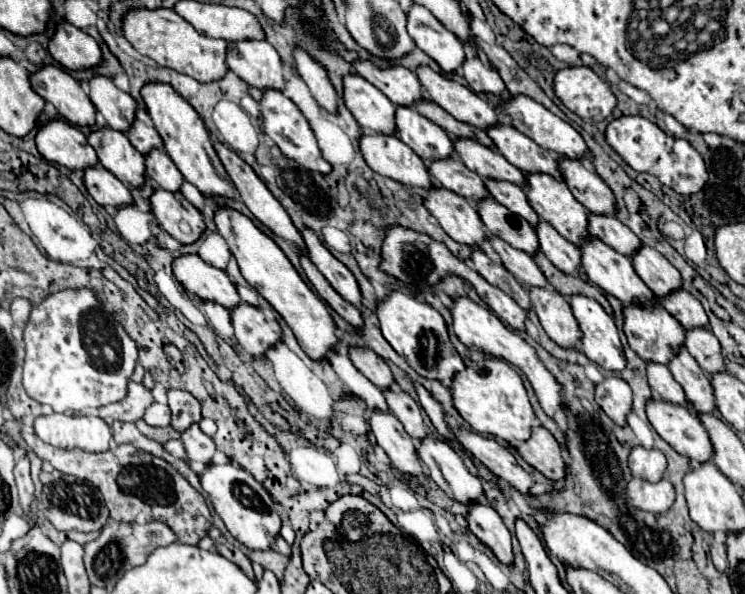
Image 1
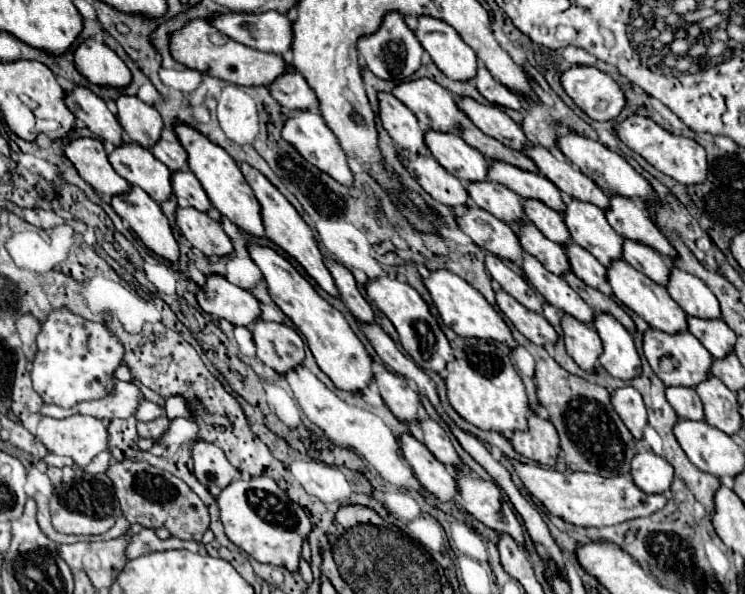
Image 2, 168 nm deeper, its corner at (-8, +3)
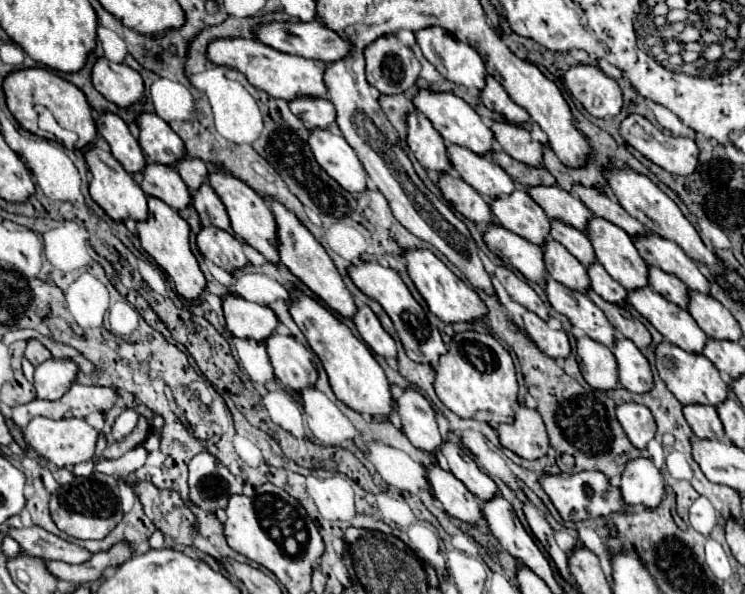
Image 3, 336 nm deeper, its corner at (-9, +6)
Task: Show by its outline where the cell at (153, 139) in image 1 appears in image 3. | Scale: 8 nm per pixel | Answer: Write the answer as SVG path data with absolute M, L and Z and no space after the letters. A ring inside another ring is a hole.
M186 157L182 159L178 165L176 165L180 177L184 179L184 183L188 185L190 193L196 193L204 183L208 183L208 177L210 177L210 169L204 161L200 159L192 159L192 157Z

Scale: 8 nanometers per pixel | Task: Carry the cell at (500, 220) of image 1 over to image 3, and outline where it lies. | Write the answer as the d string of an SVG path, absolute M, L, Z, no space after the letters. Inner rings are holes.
M554 239L546 241L544 247L544 261L546 261L546 269L548 275L562 283L568 289L574 289L578 293L588 293L590 291L590 277L586 267L574 257L570 255L566 249L562 249L562 245Z

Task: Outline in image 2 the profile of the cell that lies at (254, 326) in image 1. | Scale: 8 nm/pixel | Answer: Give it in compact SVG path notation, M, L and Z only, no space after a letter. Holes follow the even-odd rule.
M259 318L255 320L251 332L257 348L257 358L275 372L283 374L303 362L305 344L293 328Z

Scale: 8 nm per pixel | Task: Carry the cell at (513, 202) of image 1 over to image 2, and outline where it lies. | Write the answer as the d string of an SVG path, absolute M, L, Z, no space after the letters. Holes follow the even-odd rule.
M527 198L523 202L523 210L525 210L527 220L531 220L549 240L553 240L557 244L569 242L571 236L569 236L569 230L567 230L563 216L559 212L555 212L541 200L531 200L531 198Z

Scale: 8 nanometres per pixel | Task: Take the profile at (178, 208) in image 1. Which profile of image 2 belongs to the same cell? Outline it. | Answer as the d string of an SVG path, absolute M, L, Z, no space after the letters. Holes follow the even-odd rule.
M179 206L175 212L175 220L181 234L205 256L225 256L233 252L229 236L213 218L209 218L207 212L197 212L191 206Z

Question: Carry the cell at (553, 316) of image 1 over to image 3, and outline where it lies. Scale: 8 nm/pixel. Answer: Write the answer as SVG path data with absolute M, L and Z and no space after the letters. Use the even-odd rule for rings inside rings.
M590 337L578 339L578 365L586 383L598 391L618 389L618 365L608 347Z

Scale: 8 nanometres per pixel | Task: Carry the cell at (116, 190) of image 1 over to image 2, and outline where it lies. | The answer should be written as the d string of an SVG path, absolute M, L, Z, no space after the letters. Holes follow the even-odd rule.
M131 186L125 196L113 196L111 206L123 220L129 222L147 248L171 262L177 262L177 240L159 204L145 190Z

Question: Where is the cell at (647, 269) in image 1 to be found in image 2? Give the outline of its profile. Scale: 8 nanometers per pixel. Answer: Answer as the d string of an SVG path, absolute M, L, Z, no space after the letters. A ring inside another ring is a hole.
M673 266L669 274L667 294L691 316L719 318L719 302L715 294L697 276Z

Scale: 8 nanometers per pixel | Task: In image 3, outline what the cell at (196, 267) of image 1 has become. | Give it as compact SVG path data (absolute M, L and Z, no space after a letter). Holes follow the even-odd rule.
M238 295L224 297L224 317L234 337L258 343L266 343L266 337L270 337L278 325L278 317L270 307L250 303Z

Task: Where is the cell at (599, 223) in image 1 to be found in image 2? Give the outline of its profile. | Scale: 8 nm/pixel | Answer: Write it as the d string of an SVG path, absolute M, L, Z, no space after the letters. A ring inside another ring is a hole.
M625 240L623 260L661 286L665 286L669 280L669 262L659 252L653 252L653 248L649 248L647 244L637 244L637 240Z

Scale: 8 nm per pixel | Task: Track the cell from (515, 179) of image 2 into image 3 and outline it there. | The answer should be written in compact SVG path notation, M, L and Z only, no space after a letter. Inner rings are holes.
M530 187L528 195L546 211L550 219L562 221L586 233L586 225L592 213L578 197L572 197L560 187Z

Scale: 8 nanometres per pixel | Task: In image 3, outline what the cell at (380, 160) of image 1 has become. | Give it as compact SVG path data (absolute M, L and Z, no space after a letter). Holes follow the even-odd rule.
M450 173L440 175L438 187L444 199L466 219L474 223L486 223L486 225L494 223L494 217L490 213L490 205L486 205L486 199L478 191L474 191L466 181L462 181L458 175L450 175Z

